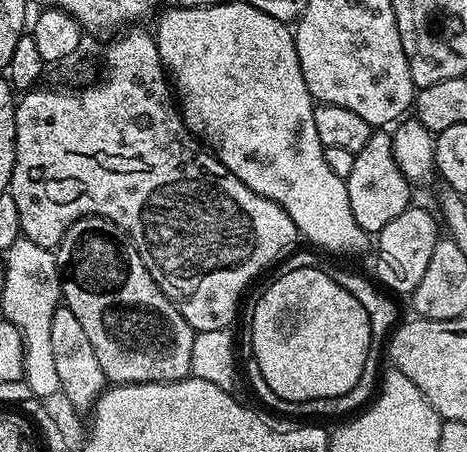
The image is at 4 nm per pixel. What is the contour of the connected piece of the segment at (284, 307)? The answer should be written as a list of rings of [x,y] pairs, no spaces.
[[[324,267],[290,268],[282,273],[251,308],[251,351],[259,362],[260,383],[296,404],[350,395],[374,347],[367,310],[359,306],[359,298],[334,282]]]

